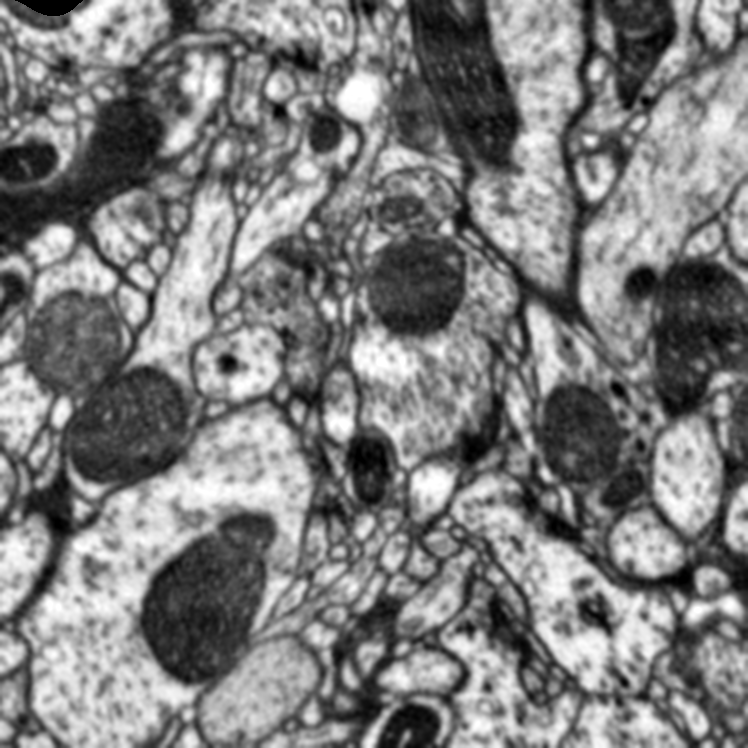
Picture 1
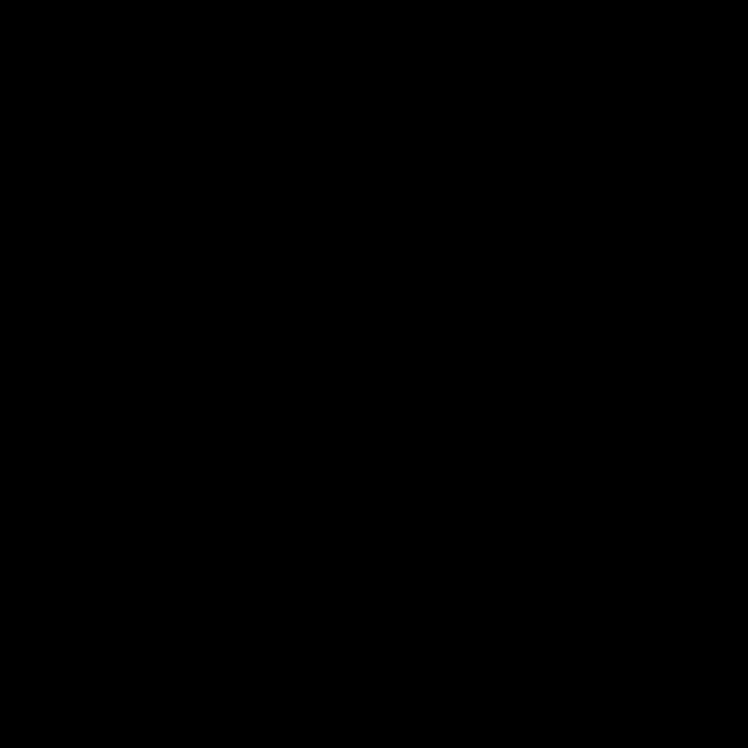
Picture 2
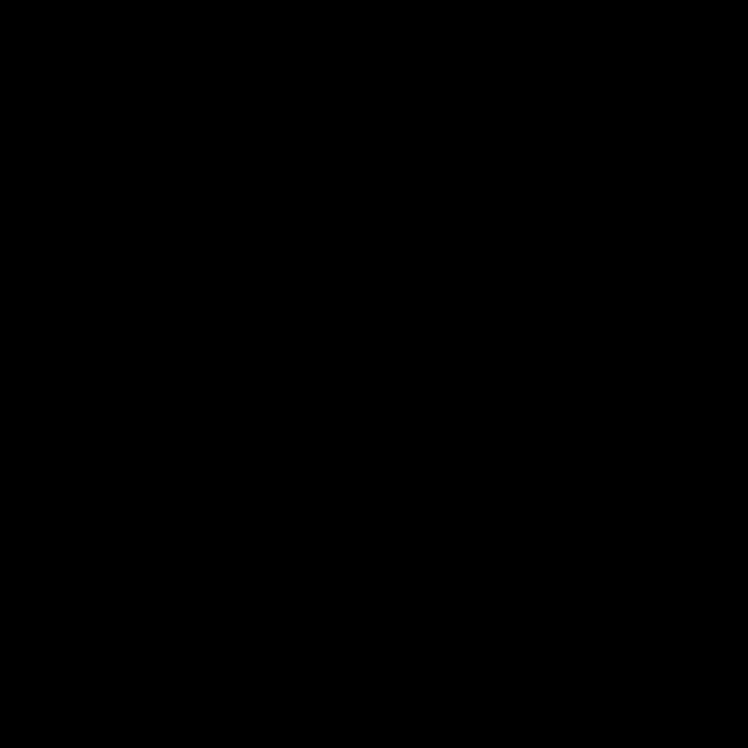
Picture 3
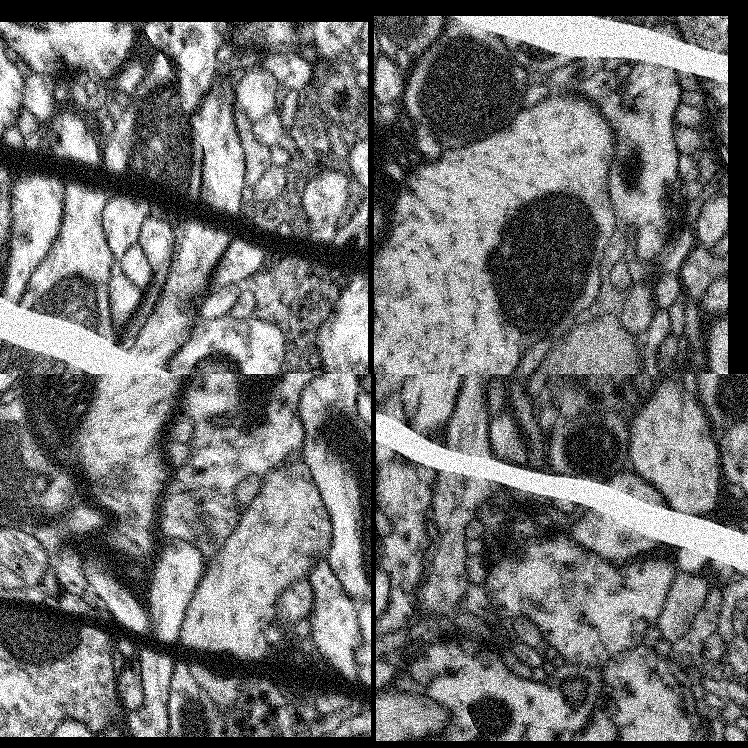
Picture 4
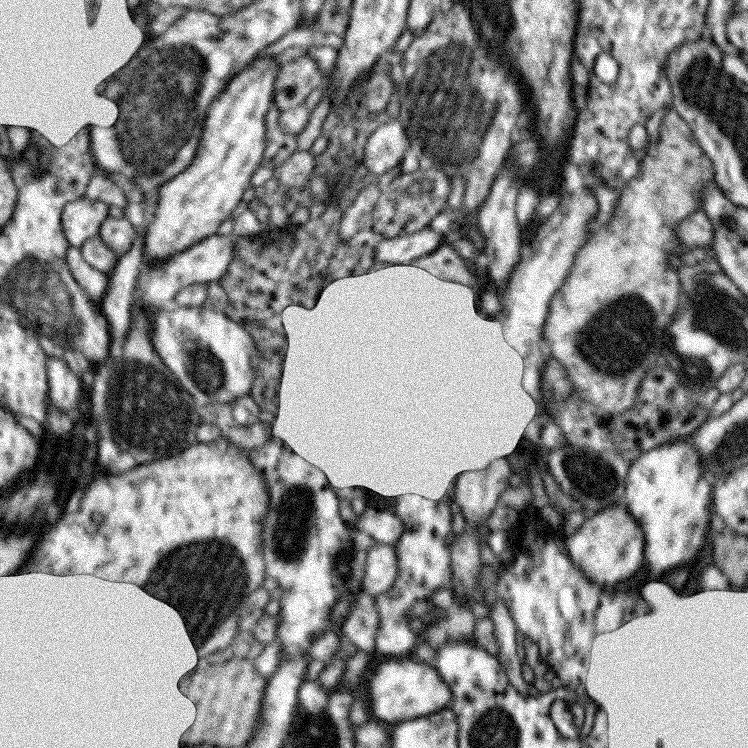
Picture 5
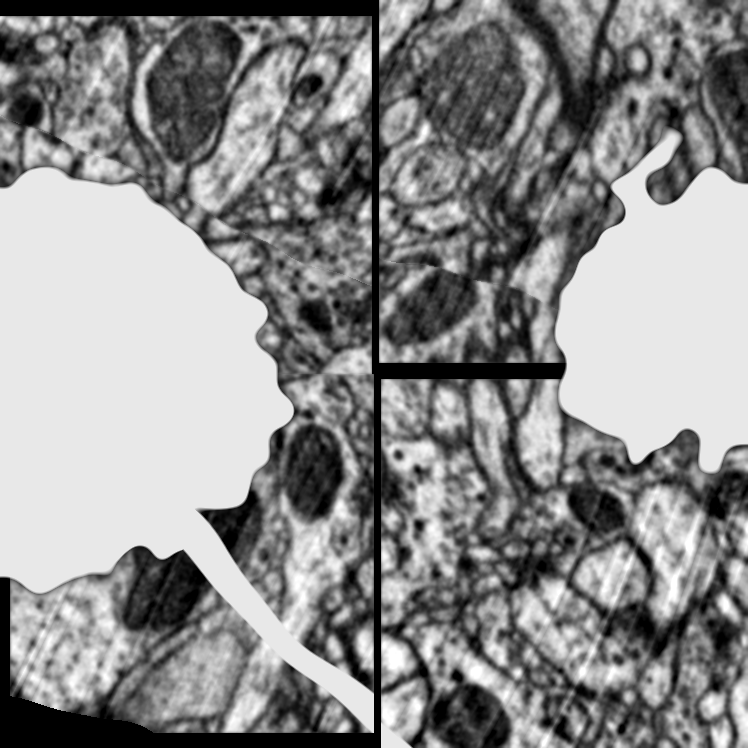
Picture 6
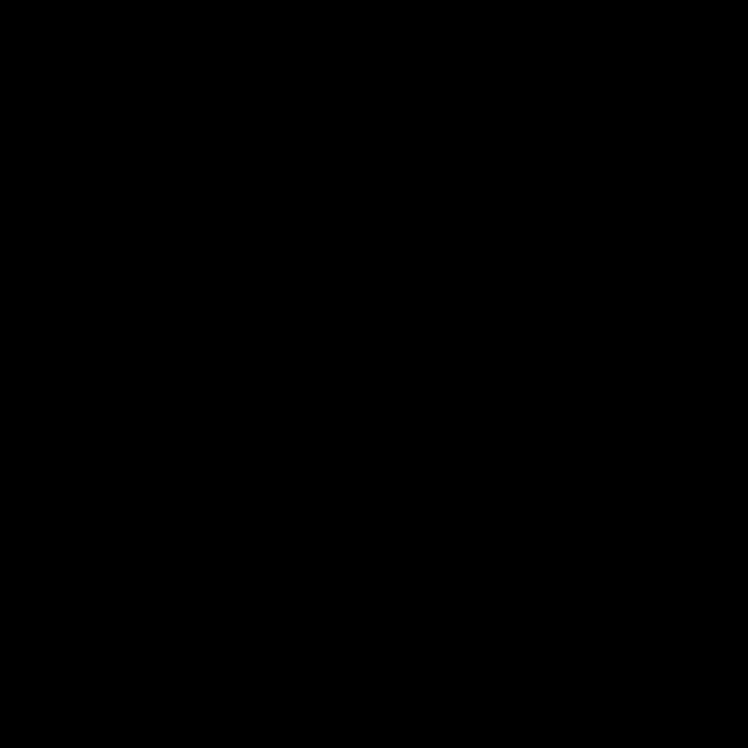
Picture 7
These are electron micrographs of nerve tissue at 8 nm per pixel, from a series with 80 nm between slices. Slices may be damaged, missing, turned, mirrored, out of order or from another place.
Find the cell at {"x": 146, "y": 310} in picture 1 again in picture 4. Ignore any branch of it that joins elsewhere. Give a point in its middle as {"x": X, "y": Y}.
{"x": 126, "y": 303}

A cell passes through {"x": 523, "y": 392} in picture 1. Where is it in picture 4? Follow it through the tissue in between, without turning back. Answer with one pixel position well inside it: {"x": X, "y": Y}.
{"x": 131, "y": 687}

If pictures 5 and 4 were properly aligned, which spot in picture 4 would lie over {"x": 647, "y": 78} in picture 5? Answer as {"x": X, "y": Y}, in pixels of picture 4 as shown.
{"x": 275, "y": 424}

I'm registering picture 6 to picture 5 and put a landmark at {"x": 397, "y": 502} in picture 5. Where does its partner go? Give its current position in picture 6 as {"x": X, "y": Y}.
{"x": 414, "y": 511}

